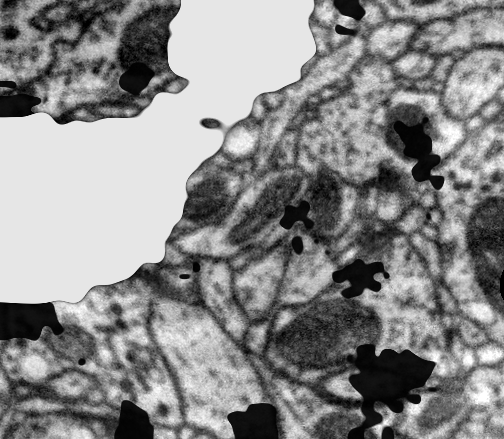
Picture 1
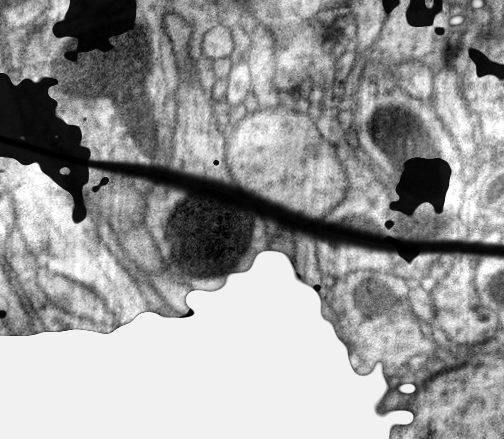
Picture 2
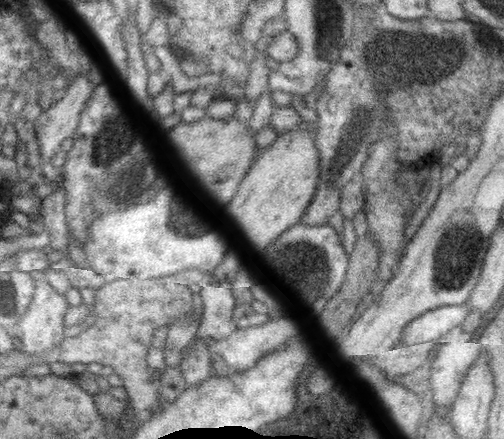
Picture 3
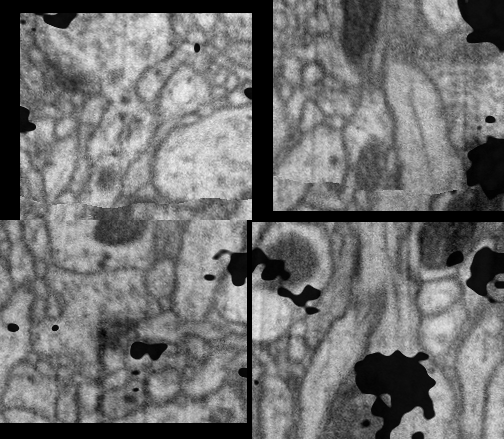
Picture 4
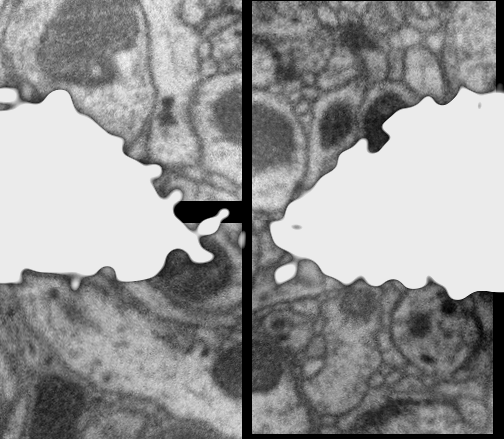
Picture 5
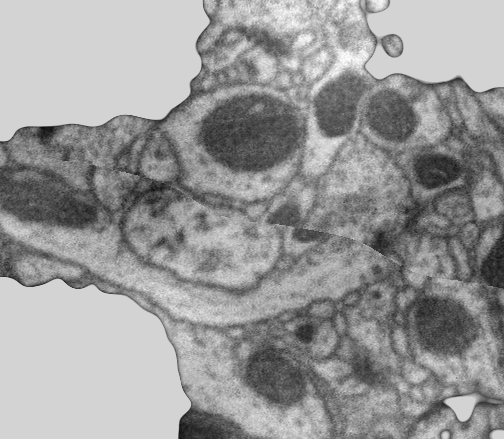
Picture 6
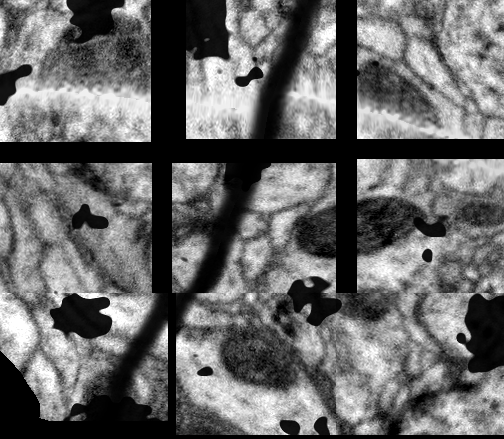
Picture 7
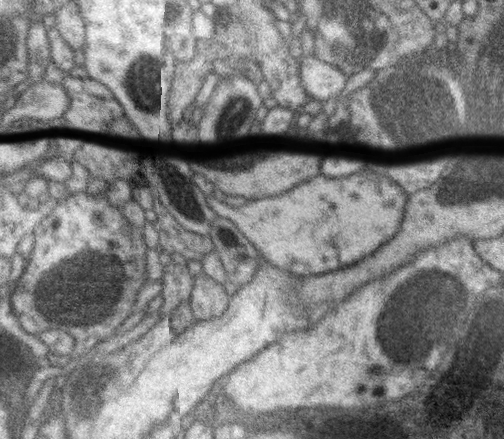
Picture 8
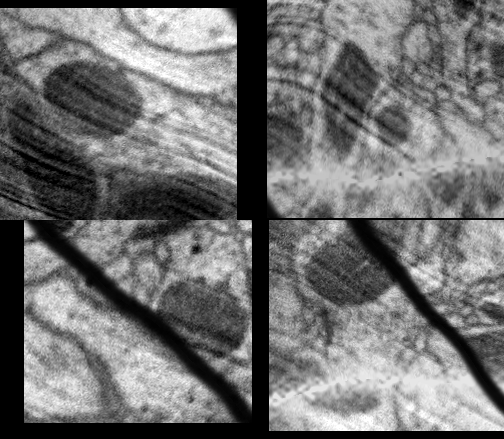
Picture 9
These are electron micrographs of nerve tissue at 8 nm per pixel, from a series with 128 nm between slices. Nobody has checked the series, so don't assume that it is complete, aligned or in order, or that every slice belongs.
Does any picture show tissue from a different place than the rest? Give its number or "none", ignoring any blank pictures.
1

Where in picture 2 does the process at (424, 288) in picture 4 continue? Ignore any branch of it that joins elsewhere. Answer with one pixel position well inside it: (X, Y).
(66, 293)

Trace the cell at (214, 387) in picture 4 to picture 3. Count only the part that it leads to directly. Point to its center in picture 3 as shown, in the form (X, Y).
(235, 354)

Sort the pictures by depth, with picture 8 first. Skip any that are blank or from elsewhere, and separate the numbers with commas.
8, 9, 6, 5, 7, 2, 3, 4

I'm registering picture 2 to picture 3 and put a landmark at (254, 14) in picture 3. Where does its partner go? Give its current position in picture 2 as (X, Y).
(252, 9)

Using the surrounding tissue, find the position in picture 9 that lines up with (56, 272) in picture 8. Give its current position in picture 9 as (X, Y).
(222, 301)

